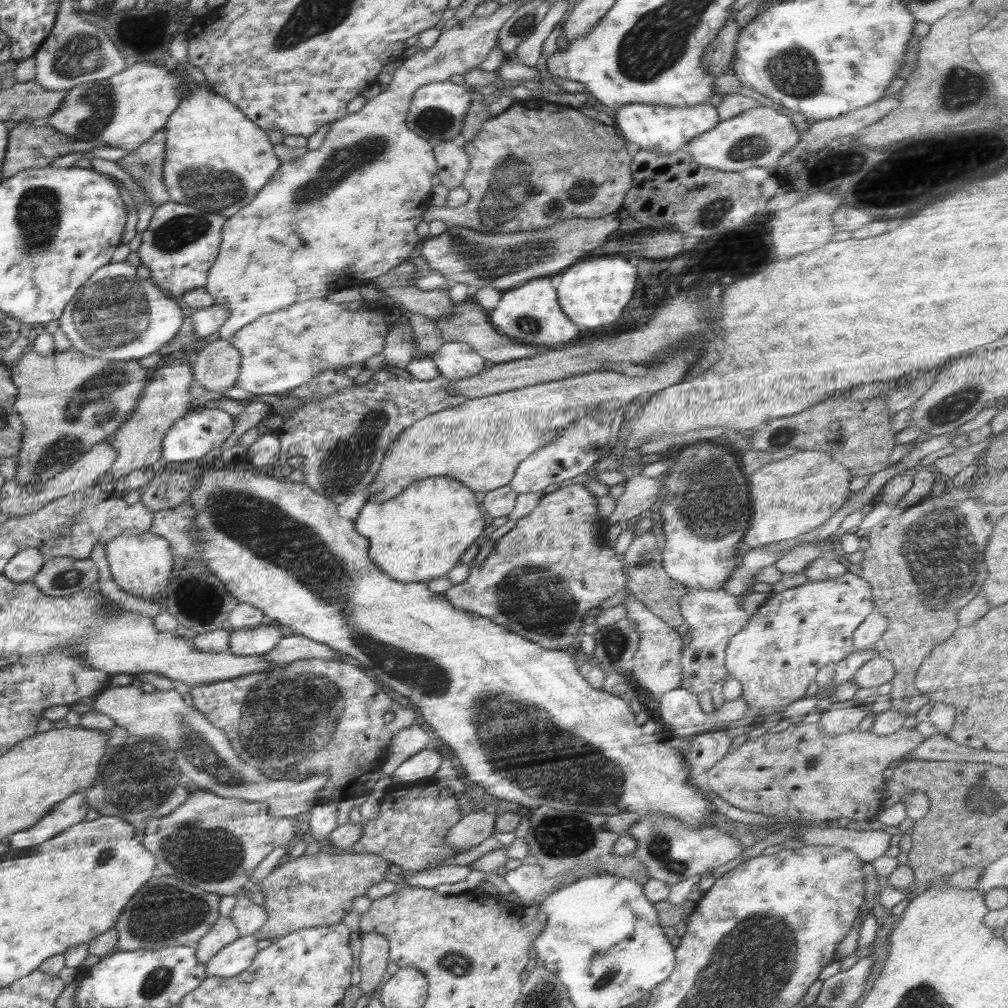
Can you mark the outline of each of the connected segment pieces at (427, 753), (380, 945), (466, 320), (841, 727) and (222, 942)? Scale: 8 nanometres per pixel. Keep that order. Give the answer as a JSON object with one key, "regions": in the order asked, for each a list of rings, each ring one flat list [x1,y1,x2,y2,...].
{"regions":[[[438,744,420,750,392,771,391,786,413,786,424,778,433,776,442,762,442,753,437,751]],[[362,932,360,954,361,980,358,983,362,994,374,991,382,976,386,973,389,963,388,937,376,932]],[[471,297,461,303,454,303,454,310,446,318,432,318,434,325,442,331,444,342,462,341,468,343,485,360,495,363,507,363,513,360,530,358,552,347,529,345,511,340,506,335,502,335,489,321,489,315]],[[866,705,844,708,843,710,825,710,818,720,818,724,825,734,836,736,842,734,842,732,856,729,858,724,870,714,871,711]],[[219,916,204,936,197,942,196,958,200,964,208,964,226,944,239,937,238,930,230,916]]]}

